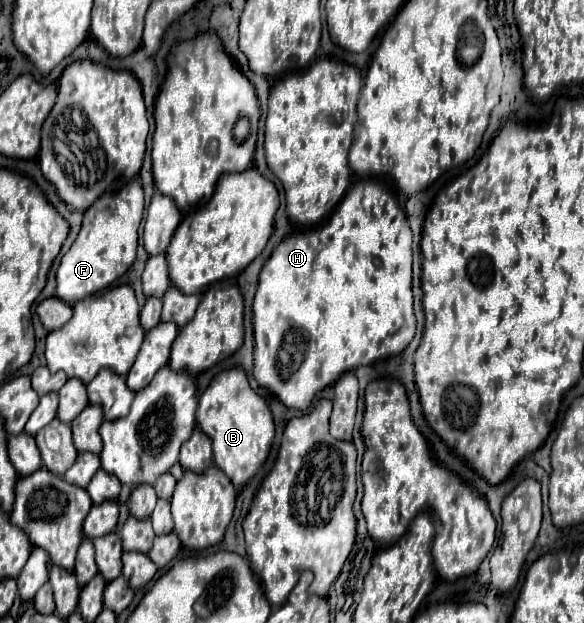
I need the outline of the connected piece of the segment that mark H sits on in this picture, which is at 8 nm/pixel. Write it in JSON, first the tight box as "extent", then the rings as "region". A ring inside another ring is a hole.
{"extent":[254,178,416,410],"region":[[[366,178],[358,180],[348,194],[340,200],[340,206],[336,206],[334,214],[320,226],[308,228],[304,232],[296,232],[286,236],[272,252],[272,256],[264,262],[260,270],[258,290],[254,296],[254,338],[256,338],[256,350],[254,350],[254,378],[260,386],[276,392],[280,402],[288,408],[306,410],[312,404],[312,398],[318,390],[322,390],[328,384],[334,384],[344,372],[354,370],[356,366],[372,364],[378,358],[386,358],[392,354],[402,352],[408,342],[412,340],[416,330],[416,318],[412,310],[412,230],[406,220],[406,212],[398,202],[396,192],[386,180],[378,178]]]}

